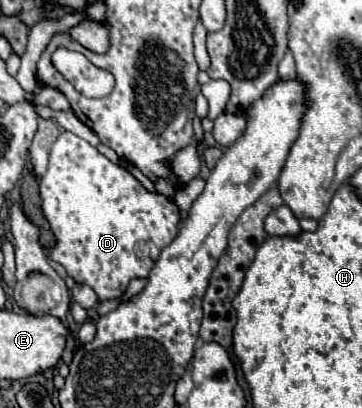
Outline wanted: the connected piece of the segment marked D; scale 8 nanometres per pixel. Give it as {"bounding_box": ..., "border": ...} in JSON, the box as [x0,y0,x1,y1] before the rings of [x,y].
{"bounding_box":[40,130,180,302],"border":[[[66,130],[50,150],[40,198],[42,212],[58,240],[50,258],[62,264],[70,278],[88,284],[100,302],[118,298],[132,278],[146,278],[162,248],[178,234],[180,216],[172,200],[146,192],[132,174]]]}

